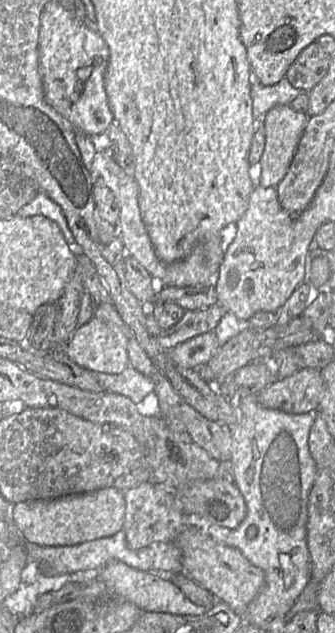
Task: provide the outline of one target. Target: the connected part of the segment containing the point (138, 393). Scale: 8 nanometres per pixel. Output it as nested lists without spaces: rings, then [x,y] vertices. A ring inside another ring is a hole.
[[[127,367],[120,374],[94,373],[103,392],[112,392],[128,398],[138,405],[150,392],[154,392],[155,383],[133,367]]]

